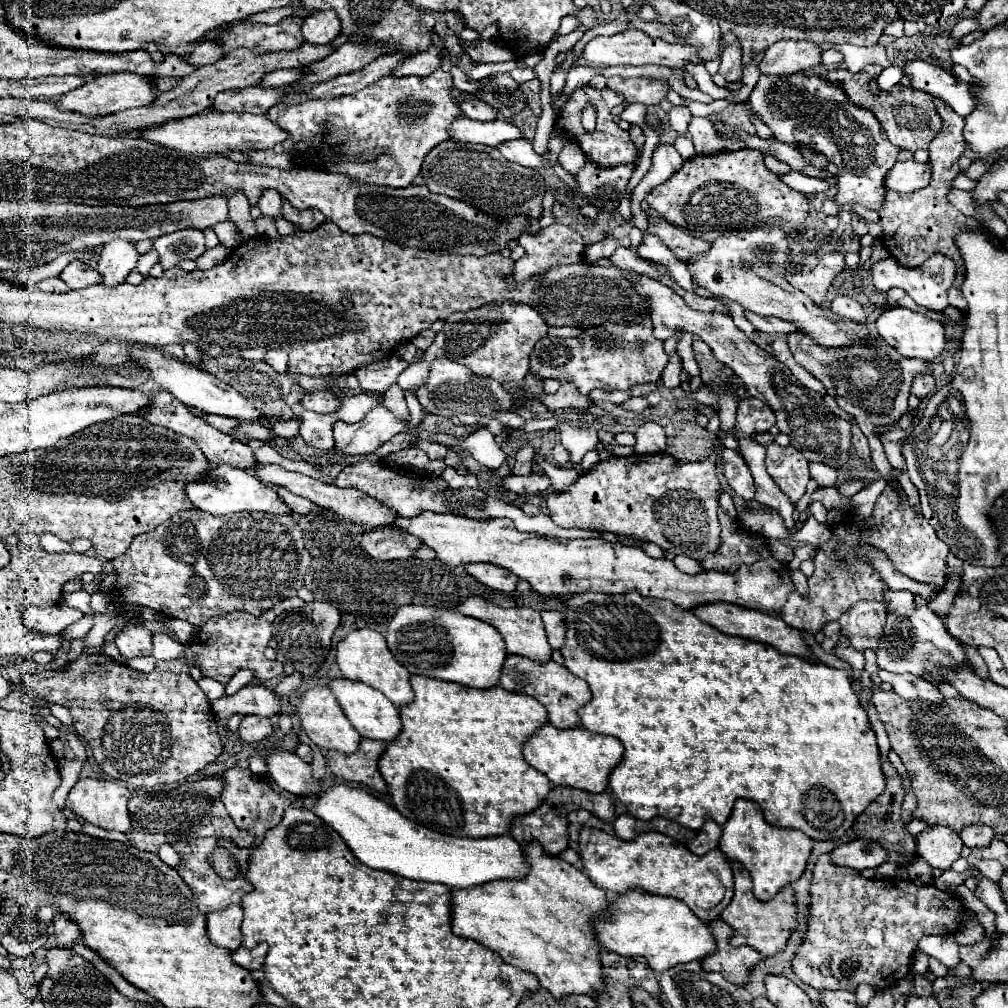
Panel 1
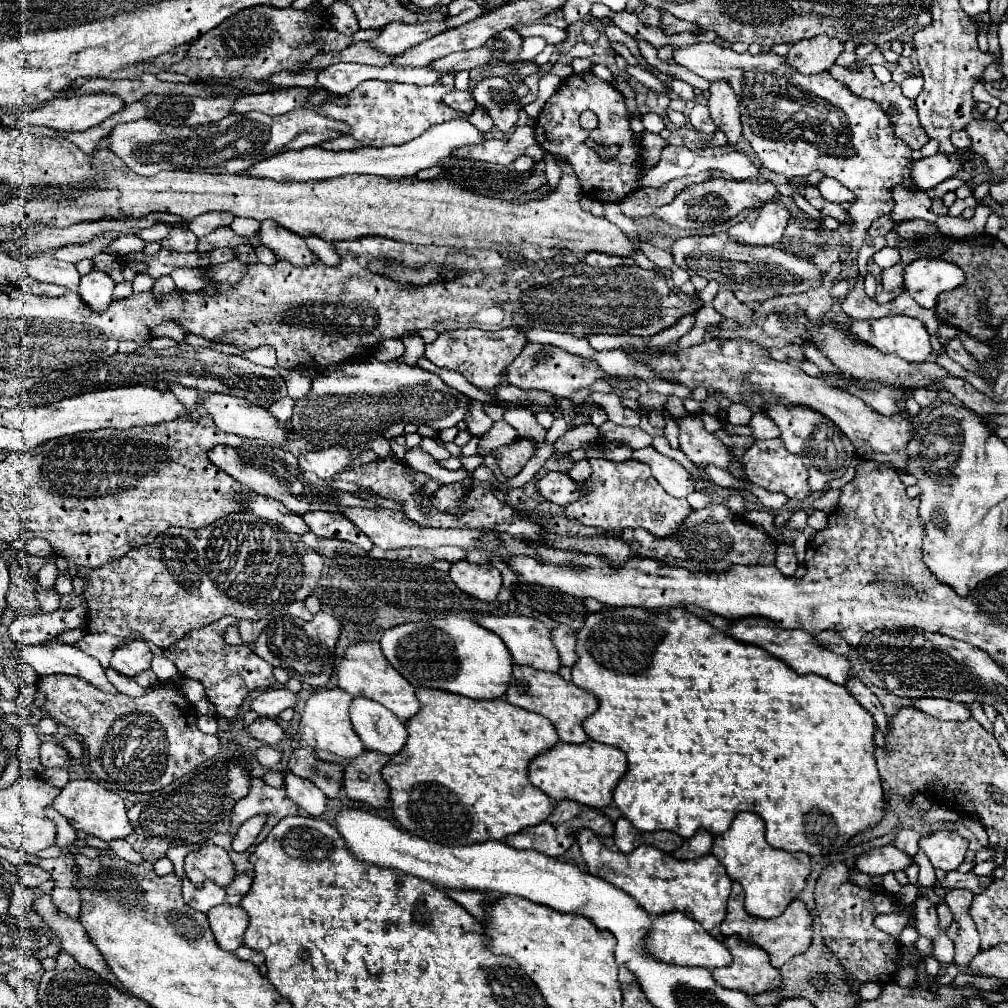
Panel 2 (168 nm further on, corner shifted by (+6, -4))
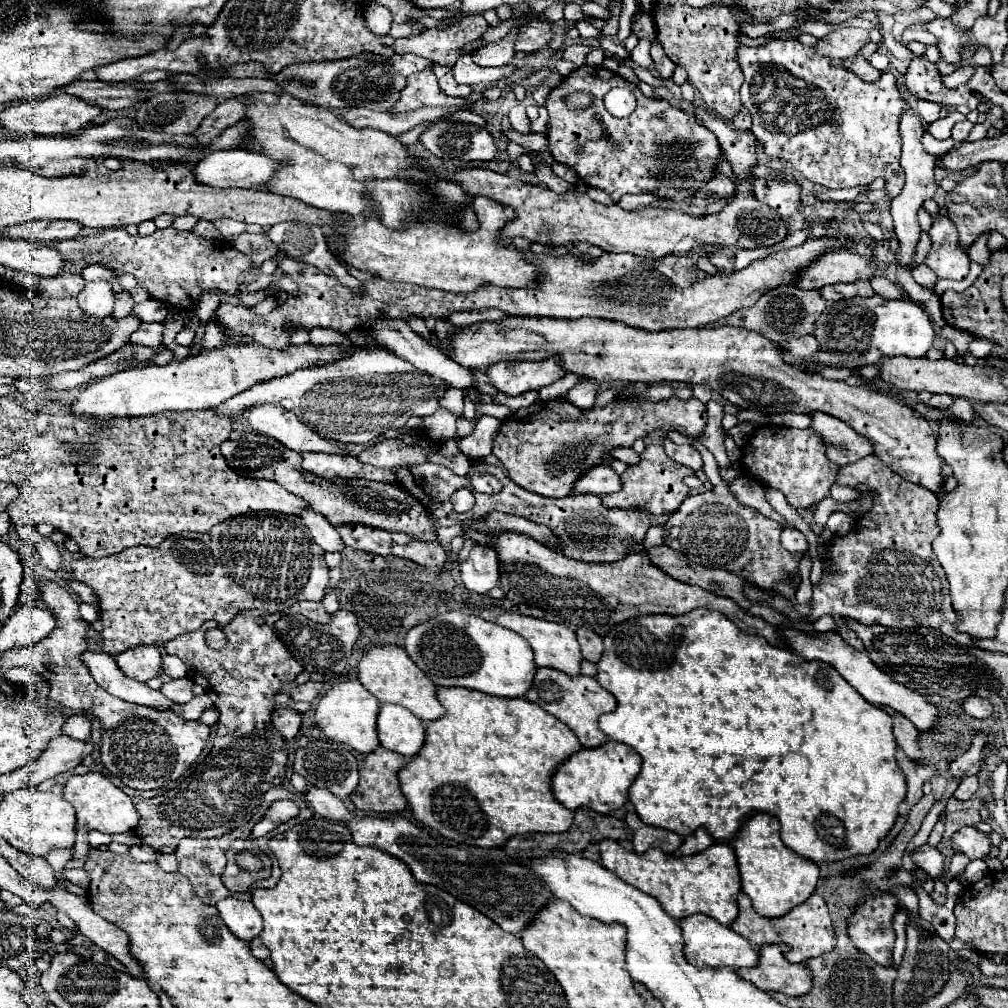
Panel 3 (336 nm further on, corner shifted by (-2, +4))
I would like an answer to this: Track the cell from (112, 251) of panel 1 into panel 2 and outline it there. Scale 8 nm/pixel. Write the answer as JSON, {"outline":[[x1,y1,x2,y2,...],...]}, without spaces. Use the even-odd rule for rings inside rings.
{"outline":[[92,270,90,274,82,276,78,294,80,298,96,312,102,312,112,302,114,280,104,270]]}

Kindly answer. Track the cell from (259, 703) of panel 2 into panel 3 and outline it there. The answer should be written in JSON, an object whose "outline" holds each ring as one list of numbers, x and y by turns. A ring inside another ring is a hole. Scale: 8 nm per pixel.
{"outline":[[306,682,302,686,296,686,292,688,292,700,304,700,304,702,314,702,316,696,320,694,322,690,322,684,320,682]]}

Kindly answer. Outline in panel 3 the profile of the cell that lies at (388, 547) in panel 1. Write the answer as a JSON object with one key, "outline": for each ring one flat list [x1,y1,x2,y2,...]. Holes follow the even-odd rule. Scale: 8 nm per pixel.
{"outline":[[412,540,410,544,406,546,398,546,394,544,392,546,392,554,396,558,406,558,406,560,412,560,420,566,426,566,426,568,432,568,432,566,444,566,444,562,448,560,446,556,446,550,440,546,440,542,418,542,418,540]]}

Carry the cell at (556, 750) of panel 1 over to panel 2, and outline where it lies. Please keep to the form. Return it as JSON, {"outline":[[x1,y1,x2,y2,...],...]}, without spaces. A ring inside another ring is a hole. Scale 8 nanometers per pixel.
{"outline":[[586,740,582,744,558,742,550,750,536,756,528,766,530,782,548,794,552,800,576,800,592,808,604,808,612,802,612,790,626,772,626,756,620,748]]}

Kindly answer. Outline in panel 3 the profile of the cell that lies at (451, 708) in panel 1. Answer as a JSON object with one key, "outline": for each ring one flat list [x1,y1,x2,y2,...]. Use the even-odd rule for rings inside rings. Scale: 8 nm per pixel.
{"outline":[[438,688,438,700,440,704,446,708,446,716,434,722,426,724,426,744,420,750,420,754,404,768,400,770,400,788,402,794,406,796,412,814,426,824,428,828,436,830,438,834,456,840,456,842,464,842,470,846,478,846,478,848,498,848,504,846,508,838,518,836,518,834,530,834,530,832,566,832,572,826,572,818,574,812,564,808,552,794,552,774,556,772,556,766,560,766,564,760,568,760,574,752,578,752,582,748,580,740,576,738,576,734,564,724,560,722,556,716,550,716,546,710,542,710,538,704,532,704,524,698,500,698,500,696,490,696,478,690,470,690,470,688]]}

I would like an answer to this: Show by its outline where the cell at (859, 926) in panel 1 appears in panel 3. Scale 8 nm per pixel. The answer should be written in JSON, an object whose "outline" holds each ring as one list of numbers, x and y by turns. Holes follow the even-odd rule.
{"outline":[[892,894,868,896,866,902,856,908,858,910,848,920,850,940,876,964,890,966,896,940,894,928,890,926,890,912,896,912,896,898,892,898]]}

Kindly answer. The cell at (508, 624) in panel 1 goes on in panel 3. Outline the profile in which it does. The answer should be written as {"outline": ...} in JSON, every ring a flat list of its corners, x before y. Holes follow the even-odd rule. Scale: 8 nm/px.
{"outline":[[502,614,496,620,496,624,504,626,508,630,514,630,522,638,526,638,534,650,534,660,540,668,542,666,554,668,554,670,560,670,568,676,580,674,580,664,582,664,580,644,576,640,576,632,572,632,564,624,556,624,556,622,548,622,548,620,540,620,540,618,530,618,530,616,520,616,520,614]]}

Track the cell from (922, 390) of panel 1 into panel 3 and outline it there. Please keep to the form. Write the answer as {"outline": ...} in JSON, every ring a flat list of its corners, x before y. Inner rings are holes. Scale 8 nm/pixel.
{"outline":[[934,394,932,400,928,402,928,406,938,408,938,410,948,410,948,408,952,406,952,402,954,402,952,396,946,396,946,394]]}

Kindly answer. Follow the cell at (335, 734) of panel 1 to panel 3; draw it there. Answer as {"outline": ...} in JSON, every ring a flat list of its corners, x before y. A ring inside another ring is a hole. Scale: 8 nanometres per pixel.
{"outline":[[348,680,332,686,322,700,316,706,316,726,330,738,342,744,348,744,360,754,374,752,380,742,378,742,378,732,376,732,376,716,380,710,380,702,358,682,358,680]]}

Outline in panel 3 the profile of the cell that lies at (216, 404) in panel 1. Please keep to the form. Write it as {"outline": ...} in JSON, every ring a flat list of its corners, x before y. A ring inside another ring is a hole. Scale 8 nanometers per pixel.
{"outline":[[254,406,244,414,254,432,272,436,290,450,304,452,328,452,328,454,350,454,346,448,332,444,326,438,320,438,308,426,304,426,294,412,284,410,282,406]]}

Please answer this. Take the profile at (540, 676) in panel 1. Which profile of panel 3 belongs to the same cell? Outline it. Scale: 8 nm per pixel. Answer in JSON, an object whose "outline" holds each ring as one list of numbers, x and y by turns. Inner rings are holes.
{"outline":[[538,668,532,688,524,696,526,700,538,704,548,714,558,716,564,724,572,728,584,748,598,748,608,742,608,736,598,728,598,718,602,714,616,710,616,698,600,686,600,682,592,676,566,676,554,668]]}

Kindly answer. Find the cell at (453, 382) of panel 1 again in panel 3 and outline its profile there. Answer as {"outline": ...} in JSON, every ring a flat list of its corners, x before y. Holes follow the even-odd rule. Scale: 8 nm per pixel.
{"outline":[[358,348,350,358,334,364,296,370,294,374,256,384,210,410,218,418,236,420,254,406,278,404,282,398,290,398,296,404,298,420,318,436,340,444,368,444,370,440,378,440,388,428,404,428,404,422,412,416,434,414,440,408,438,400,444,392,446,388,438,378,416,370,396,354,384,348]]}

